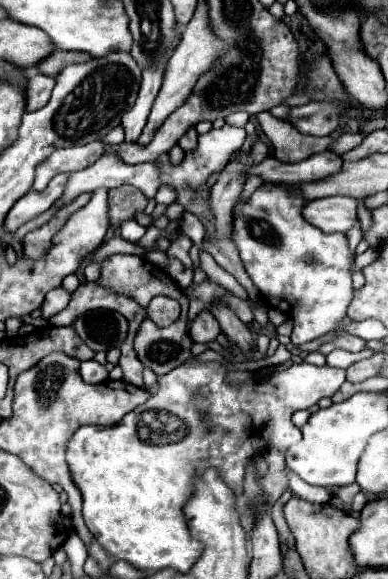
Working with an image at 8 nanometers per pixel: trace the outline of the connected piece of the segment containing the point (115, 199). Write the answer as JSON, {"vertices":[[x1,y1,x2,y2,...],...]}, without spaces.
{"vertices":[[121,185,109,191,109,211,111,211,111,225,117,227,125,219,133,219,137,211,147,207,147,197,135,189,133,185]]}

